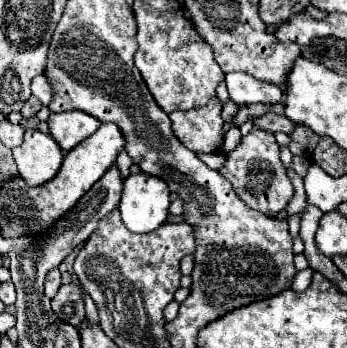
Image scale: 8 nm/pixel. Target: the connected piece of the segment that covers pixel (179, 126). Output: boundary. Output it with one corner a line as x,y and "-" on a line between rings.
213,98
201,110
169,114
173,134
183,146
201,154
223,152
223,118
221,104

